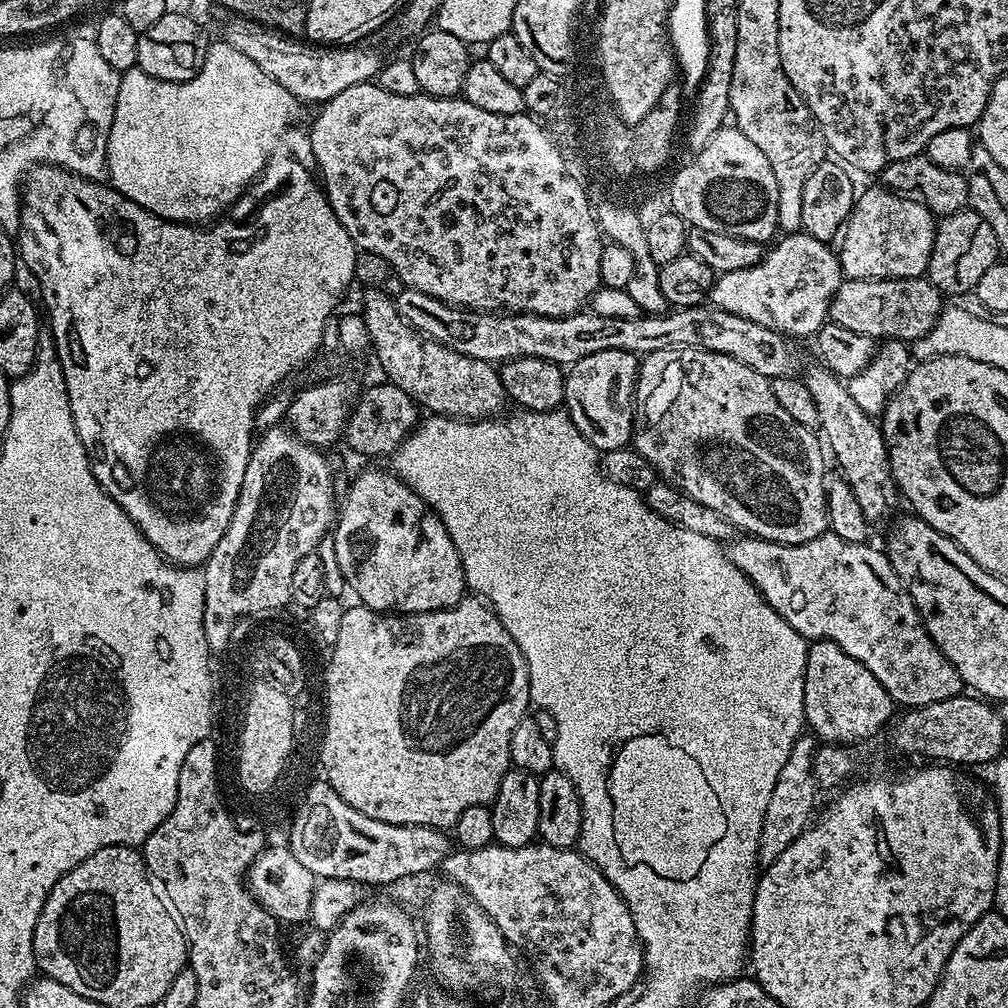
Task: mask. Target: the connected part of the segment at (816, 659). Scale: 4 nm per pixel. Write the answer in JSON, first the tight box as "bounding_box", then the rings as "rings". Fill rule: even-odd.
{"bounding_box":[804,640,894,745],"rings":[[[832,640],[809,643],[804,675],[804,719],[821,741],[859,745],[864,742],[860,740],[868,740],[871,736],[873,739],[893,715],[894,701],[890,694],[862,662],[850,658],[850,654],[842,651]]]}

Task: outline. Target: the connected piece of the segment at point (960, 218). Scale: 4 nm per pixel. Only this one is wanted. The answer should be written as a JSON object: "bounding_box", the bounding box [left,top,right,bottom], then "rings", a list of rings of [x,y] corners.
{"bounding_box":[926,210,1000,298],"rings":[[[971,210],[955,212],[937,223],[926,279],[945,297],[955,298],[975,290],[978,278],[1000,259],[998,238],[990,222]]]}

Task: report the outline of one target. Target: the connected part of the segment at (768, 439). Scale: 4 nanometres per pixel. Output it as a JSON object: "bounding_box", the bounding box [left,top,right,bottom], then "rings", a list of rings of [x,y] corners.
{"bounding_box":[630,348,828,544],"rings":[[[697,348],[658,350],[643,357],[636,377],[636,391],[643,396],[644,392],[648,393],[645,394],[644,401],[642,401],[642,396],[635,409],[630,444],[638,454],[642,454],[642,458],[646,458],[646,462],[650,462],[650,466],[654,466],[659,479],[679,488],[681,492],[694,498],[694,502],[702,502],[702,506],[710,506],[710,510],[718,510],[718,514],[722,514],[722,518],[726,518],[732,523],[733,529],[740,531],[741,528],[741,533],[762,540],[772,540],[775,544],[801,544],[810,542],[828,532],[828,511],[826,510],[828,486],[826,475],[824,476],[825,449],[813,429],[798,426],[798,422],[794,422],[794,418],[790,418],[790,414],[786,414],[786,410],[782,410],[782,406],[778,406],[778,402],[774,399],[772,382],[762,374],[758,374],[758,370],[750,370],[750,366],[742,366],[742,362],[734,362],[734,358],[730,358],[726,354],[714,354]]]}

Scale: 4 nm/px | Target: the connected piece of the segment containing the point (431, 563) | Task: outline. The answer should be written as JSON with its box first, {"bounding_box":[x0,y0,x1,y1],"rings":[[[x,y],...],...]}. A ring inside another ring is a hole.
{"bounding_box":[331,468,465,614],"rings":[[[372,468],[353,478],[348,493],[345,496],[343,493],[331,539],[347,587],[356,591],[356,596],[360,599],[357,601],[365,608],[393,614],[437,612],[443,608],[453,608],[459,600],[465,599],[462,562],[458,558],[454,542],[450,542],[446,526],[432,513],[428,504],[422,502],[422,498],[418,498],[418,494],[410,490],[410,486],[406,486],[406,482],[396,477],[395,471],[383,472],[380,468]]]}

